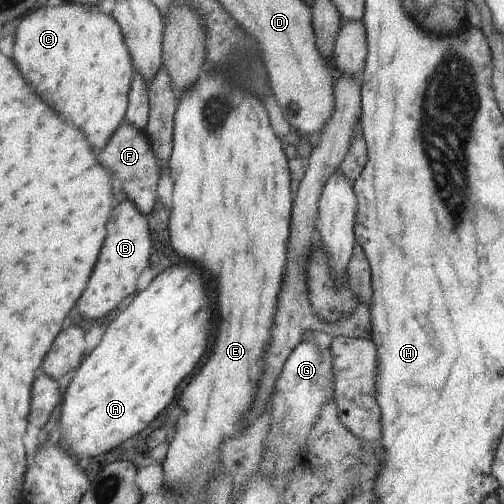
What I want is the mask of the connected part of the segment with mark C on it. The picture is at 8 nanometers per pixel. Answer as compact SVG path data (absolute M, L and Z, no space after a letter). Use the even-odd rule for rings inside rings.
M63 1L59 6L51 8L46 5L26 14L16 30L12 60L26 84L34 86L46 104L50 102L64 120L76 124L94 150L102 150L114 131L124 123L134 76L133 64L118 23L112 16L102 14L99 6Z

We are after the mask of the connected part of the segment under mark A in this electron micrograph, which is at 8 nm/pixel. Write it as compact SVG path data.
M173 265L158 273L145 290L133 296L130 304L106 324L100 343L76 369L66 388L56 427L61 447L85 464L88 459L106 454L124 444L128 438L140 434L164 412L164 408L172 402L172 390L176 390L202 360L212 332L212 326L206 324L210 312L212 306L202 274L194 266Z

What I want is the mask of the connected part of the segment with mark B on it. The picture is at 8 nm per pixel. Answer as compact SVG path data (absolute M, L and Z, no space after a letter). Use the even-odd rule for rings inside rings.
M128 198L114 206L106 228L107 235L102 252L91 272L87 287L76 304L76 308L80 310L80 319L84 318L93 323L105 321L107 315L110 315L124 298L136 292L136 281L150 264L154 251L148 223Z

